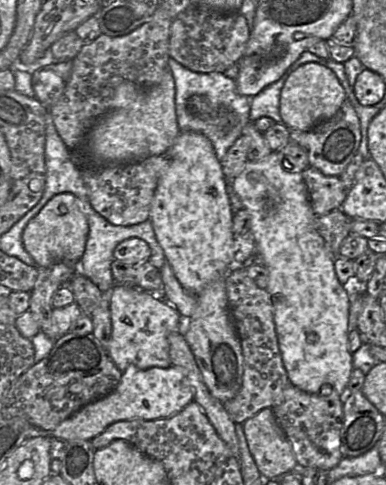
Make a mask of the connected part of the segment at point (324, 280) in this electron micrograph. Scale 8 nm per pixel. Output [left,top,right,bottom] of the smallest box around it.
[231,151,353,396]

